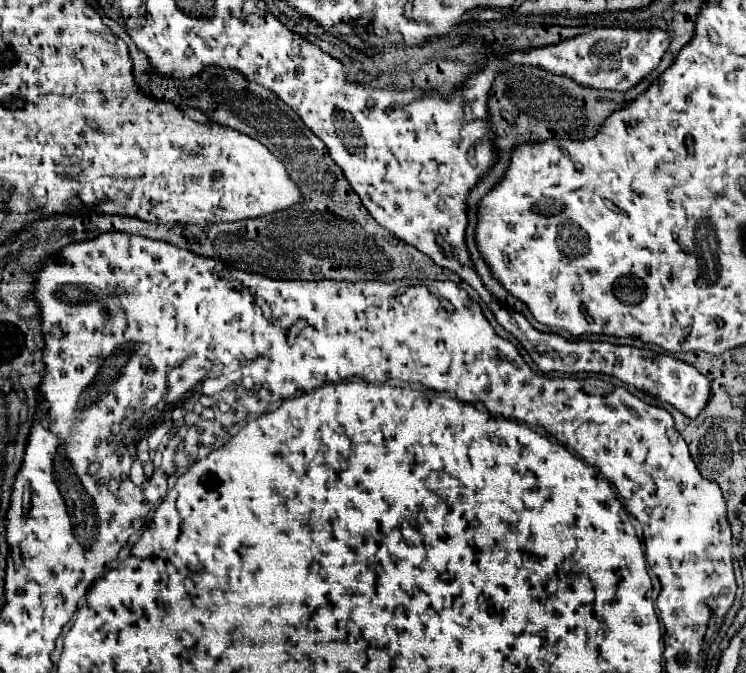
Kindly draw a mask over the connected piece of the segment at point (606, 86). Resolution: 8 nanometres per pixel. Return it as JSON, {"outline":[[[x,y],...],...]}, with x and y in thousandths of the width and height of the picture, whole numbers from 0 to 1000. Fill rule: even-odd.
{"outline":[[[798,42],[782,53],[755,59],[731,71],[712,71],[709,77],[688,77],[677,86],[682,98],[706,95],[733,104],[739,110],[755,110],[787,131],[840,137],[865,119],[886,92],[897,71],[897,51],[891,45],[832,45],[832,42]]]}

